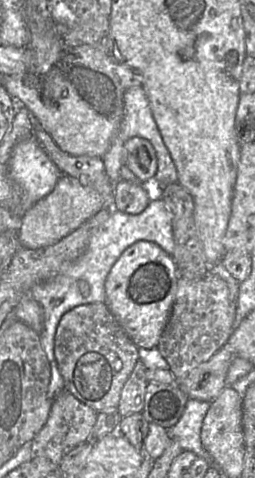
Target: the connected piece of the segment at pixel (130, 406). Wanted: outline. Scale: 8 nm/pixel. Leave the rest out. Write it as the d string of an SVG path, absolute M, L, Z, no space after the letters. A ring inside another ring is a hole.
M138 360L125 382L117 408L122 418L143 411L146 387L148 385L146 370L147 368L144 364Z

